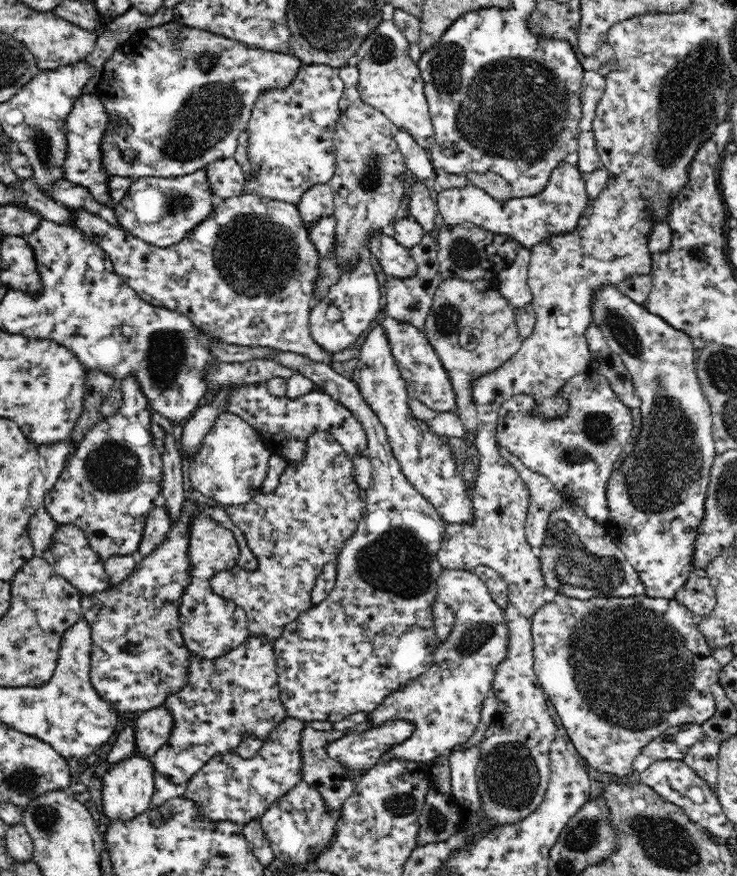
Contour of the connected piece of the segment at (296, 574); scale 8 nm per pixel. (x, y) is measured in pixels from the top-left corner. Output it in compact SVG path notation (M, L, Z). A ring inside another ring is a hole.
M318 431L316 434L310 436L307 440L307 455L298 463L288 463L285 471L279 478L279 485L273 492L270 493L257 493L256 496L252 496L252 500L248 500L246 504L238 504L236 506L226 506L224 510L228 513L231 521L244 533L248 546L254 553L258 566L253 571L247 571L236 565L227 571L216 573L210 580L212 590L216 595L222 596L227 600L232 600L236 605L240 606L248 616L248 631L250 636L263 636L263 638L274 642L278 639L284 631L284 628L296 620L301 613L307 612L312 605L312 589L314 588L318 575L322 572L324 565L329 561L338 558L338 553L342 550L344 543L352 536L352 533L357 529L359 520L362 518L364 507L367 501L367 491L359 487L358 481L355 480L354 464L342 445L326 431Z

